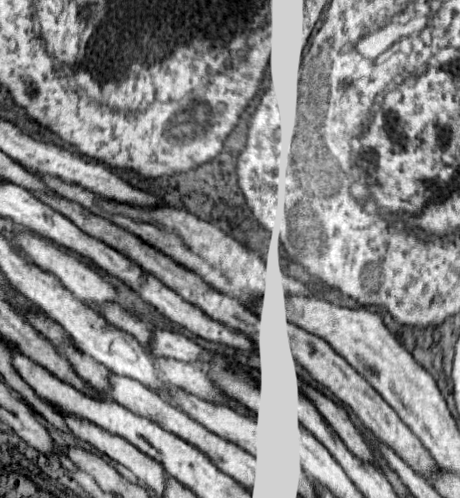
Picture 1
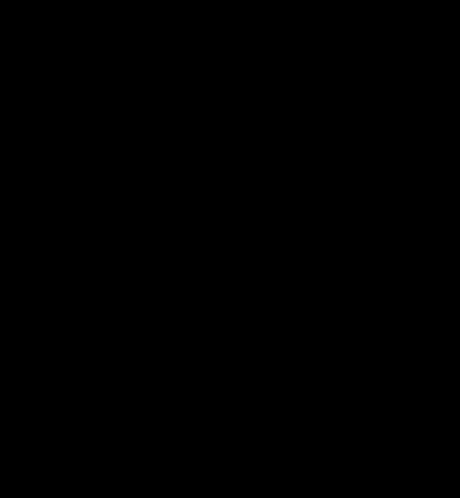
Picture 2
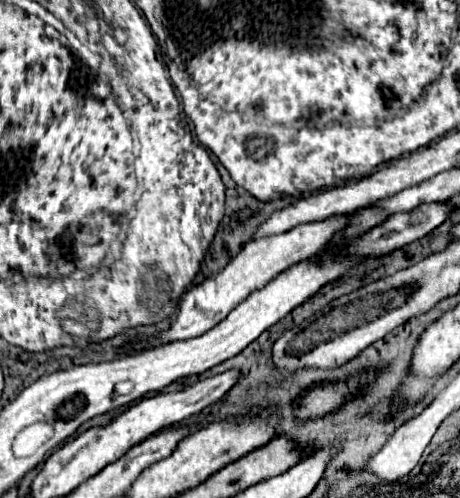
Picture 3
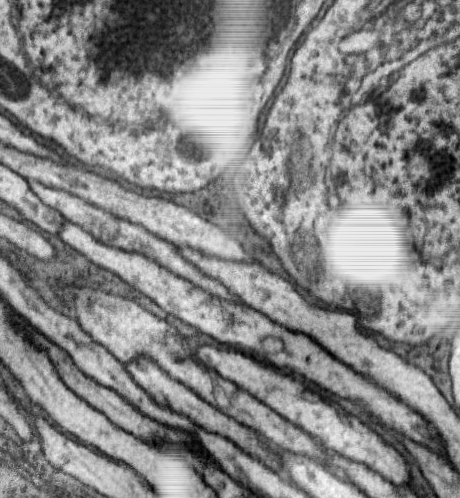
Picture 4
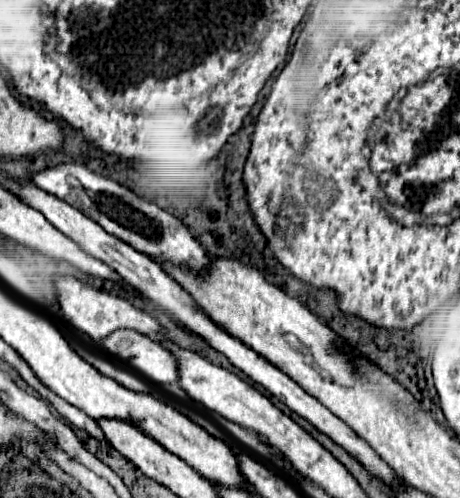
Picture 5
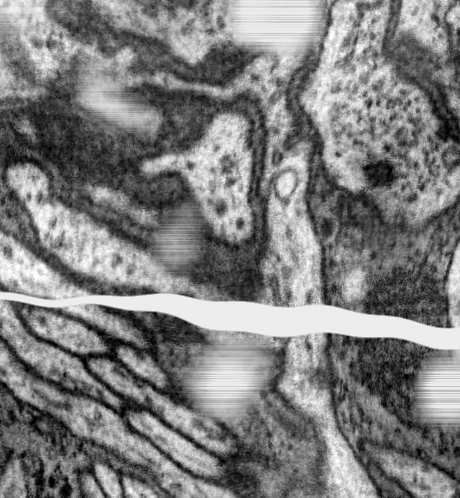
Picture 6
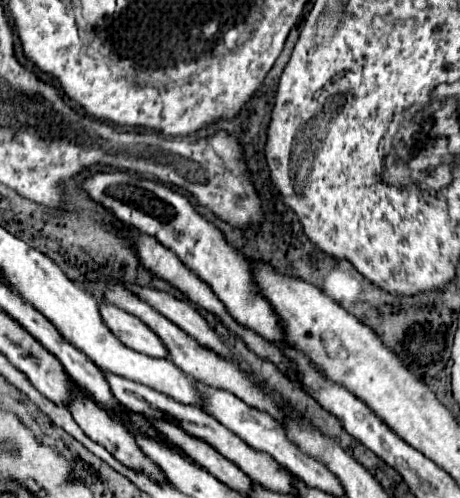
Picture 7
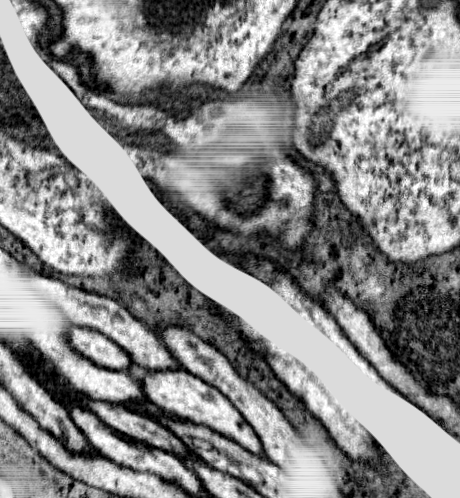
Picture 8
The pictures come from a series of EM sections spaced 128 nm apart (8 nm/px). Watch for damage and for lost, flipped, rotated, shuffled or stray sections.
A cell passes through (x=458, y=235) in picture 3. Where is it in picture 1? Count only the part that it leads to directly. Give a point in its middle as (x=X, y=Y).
(x=83, y=282)

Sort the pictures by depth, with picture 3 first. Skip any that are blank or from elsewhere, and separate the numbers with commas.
3, 4, 1, 5, 7, 8, 6

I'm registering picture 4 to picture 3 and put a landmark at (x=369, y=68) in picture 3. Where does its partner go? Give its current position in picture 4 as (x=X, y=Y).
(x=91, y=79)

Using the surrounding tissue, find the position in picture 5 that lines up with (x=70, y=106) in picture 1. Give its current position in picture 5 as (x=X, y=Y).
(x=64, y=113)

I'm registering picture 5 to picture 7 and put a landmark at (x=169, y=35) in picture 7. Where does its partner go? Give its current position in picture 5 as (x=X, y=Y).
(x=160, y=39)

